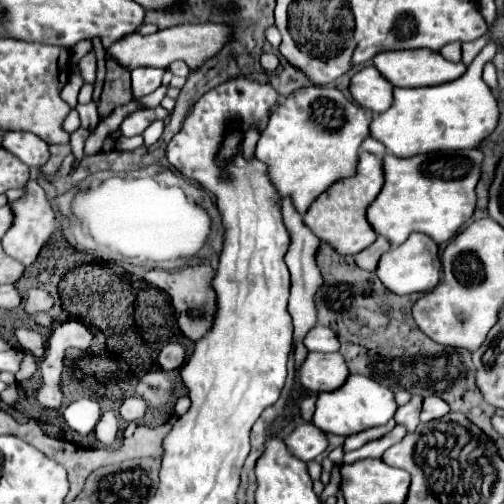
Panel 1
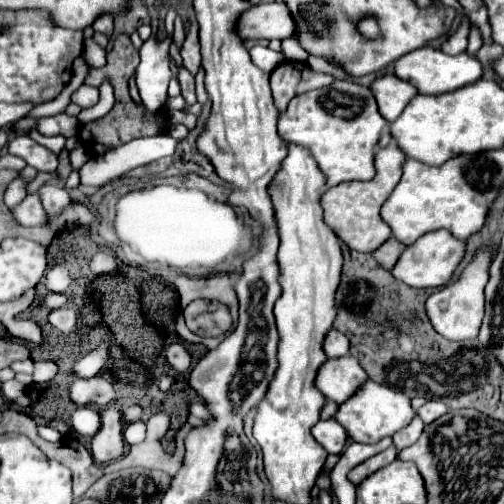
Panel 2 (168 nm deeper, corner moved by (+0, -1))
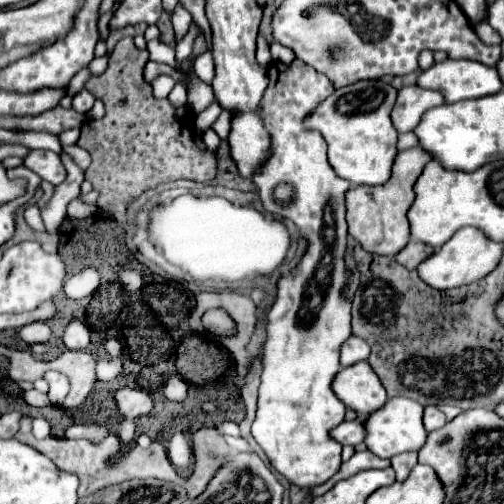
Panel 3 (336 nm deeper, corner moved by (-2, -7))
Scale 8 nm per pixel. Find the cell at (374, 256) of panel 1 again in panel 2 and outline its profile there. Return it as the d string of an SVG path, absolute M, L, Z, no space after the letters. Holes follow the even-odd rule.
M392 237L392 239L388 239L380 249L376 249L372 255L376 257L376 261L378 261L382 267L392 269L404 249L406 249L406 245L400 243L400 241L396 241L396 237Z

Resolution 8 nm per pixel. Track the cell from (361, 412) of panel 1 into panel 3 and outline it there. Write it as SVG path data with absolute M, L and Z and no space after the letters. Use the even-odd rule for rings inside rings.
M392 397L384 403L384 407L366 415L364 443L366 443L368 451L372 451L374 455L384 457L384 459L390 459L404 451L418 451L424 445L426 435L428 435L422 425L422 411L424 411L424 407L408 397Z

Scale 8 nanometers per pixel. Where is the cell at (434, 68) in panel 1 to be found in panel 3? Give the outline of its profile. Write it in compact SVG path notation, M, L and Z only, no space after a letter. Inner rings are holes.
M446 59L434 63L430 69L418 75L416 85L440 91L446 103L478 99L484 95L494 95L502 89L502 81L494 67L466 59Z

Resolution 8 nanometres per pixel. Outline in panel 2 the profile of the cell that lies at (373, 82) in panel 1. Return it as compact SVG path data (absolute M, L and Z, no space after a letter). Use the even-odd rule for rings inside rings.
M396 75L378 77L372 83L372 91L376 95L380 113L386 121L396 121L404 107L418 95L418 89L412 87L408 81L398 79Z

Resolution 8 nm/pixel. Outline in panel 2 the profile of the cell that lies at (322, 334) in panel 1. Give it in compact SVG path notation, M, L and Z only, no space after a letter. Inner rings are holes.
M332 329L332 333L328 333L328 337L324 341L324 351L328 357L344 357L350 351L350 341L344 333Z

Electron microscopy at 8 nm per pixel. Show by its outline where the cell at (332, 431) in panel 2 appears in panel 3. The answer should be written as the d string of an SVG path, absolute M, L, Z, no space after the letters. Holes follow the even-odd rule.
M358 417L358 419L354 419L354 421L344 421L344 423L340 423L338 427L334 427L332 431L330 431L330 437L334 439L334 441L338 441L340 445L358 445L358 443L362 443L362 439L364 439L364 431L362 431L362 419L364 417Z

